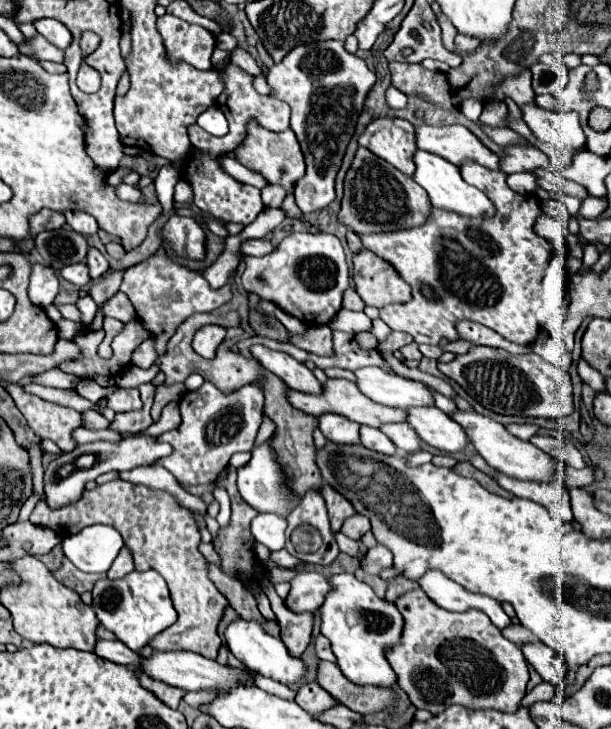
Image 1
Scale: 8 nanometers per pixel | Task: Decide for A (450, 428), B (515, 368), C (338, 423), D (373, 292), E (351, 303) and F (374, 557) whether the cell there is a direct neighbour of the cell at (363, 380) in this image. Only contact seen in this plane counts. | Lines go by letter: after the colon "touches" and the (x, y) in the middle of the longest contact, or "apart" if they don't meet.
A: touches (418, 406)
B: apart
C: apart
D: apart
E: apart
F: apart

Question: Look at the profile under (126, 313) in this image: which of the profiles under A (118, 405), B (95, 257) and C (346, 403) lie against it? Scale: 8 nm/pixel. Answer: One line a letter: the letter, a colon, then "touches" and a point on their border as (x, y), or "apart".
A: apart
B: apart
C: apart

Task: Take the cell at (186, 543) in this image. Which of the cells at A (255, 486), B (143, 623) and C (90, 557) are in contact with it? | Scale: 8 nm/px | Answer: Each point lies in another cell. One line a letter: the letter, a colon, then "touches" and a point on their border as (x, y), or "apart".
A: apart
B: touches (170, 599)
C: touches (95, 524)

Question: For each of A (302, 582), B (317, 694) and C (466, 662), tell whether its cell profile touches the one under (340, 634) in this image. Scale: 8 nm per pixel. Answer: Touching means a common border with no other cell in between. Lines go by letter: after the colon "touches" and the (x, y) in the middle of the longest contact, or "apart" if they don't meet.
A: touches (328, 593)
B: apart
C: touches (396, 643)

